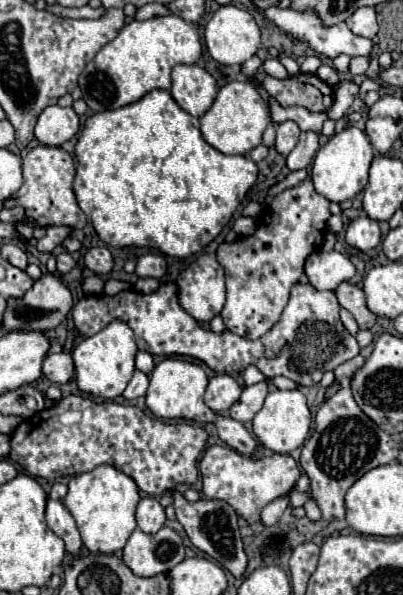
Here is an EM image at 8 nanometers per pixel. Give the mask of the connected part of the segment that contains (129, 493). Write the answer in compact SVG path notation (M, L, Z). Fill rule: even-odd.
M98 465L96 469L74 475L68 483L64 505L72 513L84 545L90 553L118 553L124 549L128 537L136 529L136 507L140 501L138 485L132 477L114 465Z

